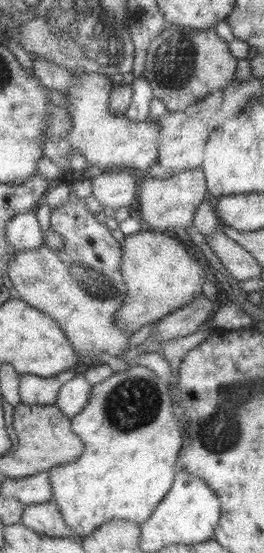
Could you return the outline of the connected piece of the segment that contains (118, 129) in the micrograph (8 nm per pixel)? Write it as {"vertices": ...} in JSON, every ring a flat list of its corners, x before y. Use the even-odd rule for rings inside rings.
{"vertices":[[102,72,84,73,80,79,64,92,69,105,66,110,72,115,71,133,65,133,58,146,70,155,80,152,90,166,99,166,113,173,119,170,134,169,140,174,156,162,159,156,161,126,156,122,132,121,125,115,117,115,109,108,109,97,113,84,107,81]]}

